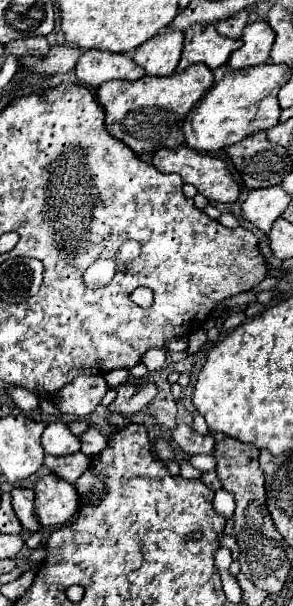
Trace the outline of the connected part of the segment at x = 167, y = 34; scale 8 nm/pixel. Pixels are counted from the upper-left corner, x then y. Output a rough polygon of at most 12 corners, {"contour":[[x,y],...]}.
{"contour":[[165,27],[133,53],[147,75],[171,75],[183,31]]}

